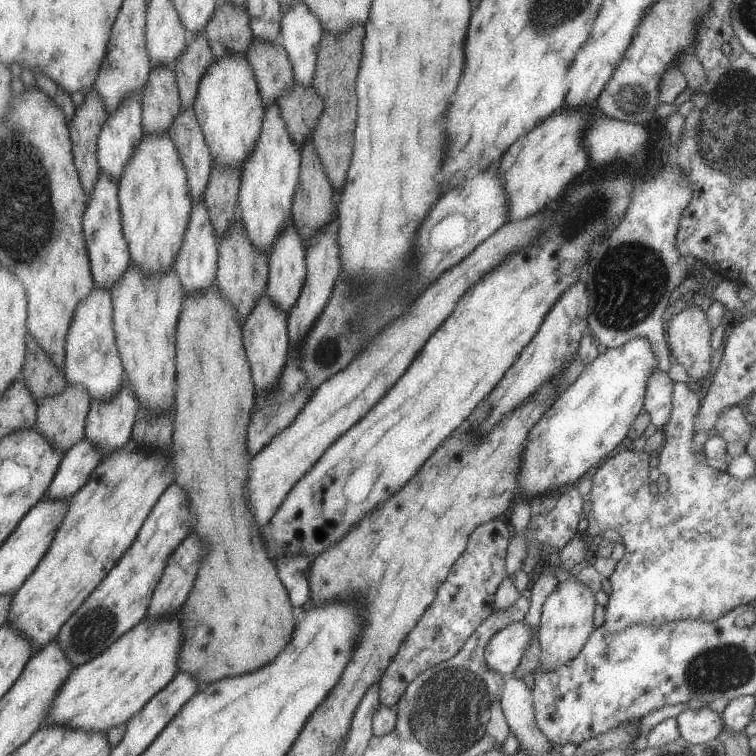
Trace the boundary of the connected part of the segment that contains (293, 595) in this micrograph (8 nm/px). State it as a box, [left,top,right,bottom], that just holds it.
[274,556,311,611]

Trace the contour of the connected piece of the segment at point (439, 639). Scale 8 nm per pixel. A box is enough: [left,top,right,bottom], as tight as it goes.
[379,518,509,707]

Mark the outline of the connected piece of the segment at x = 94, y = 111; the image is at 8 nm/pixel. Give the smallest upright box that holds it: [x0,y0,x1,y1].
[66,88,107,196]

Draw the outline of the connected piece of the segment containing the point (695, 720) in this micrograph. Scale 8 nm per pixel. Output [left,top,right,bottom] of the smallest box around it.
[676,707,723,746]

